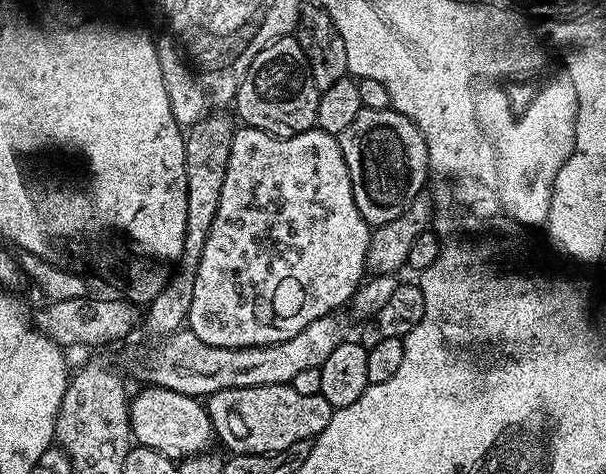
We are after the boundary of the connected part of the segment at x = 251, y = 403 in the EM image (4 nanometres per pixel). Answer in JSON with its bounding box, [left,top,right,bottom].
[204,384,336,454]

